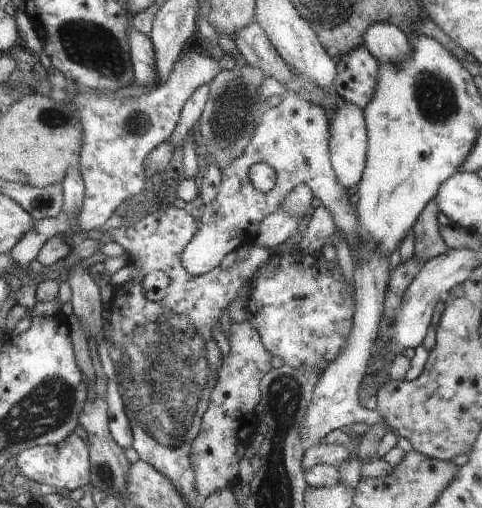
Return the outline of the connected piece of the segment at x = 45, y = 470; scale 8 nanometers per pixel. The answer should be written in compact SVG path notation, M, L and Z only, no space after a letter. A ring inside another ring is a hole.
M74 433L68 440L58 445L36 446L26 449L17 458L21 473L30 480L49 485L59 489L87 489L93 481L93 461L91 460L91 447L88 443Z

